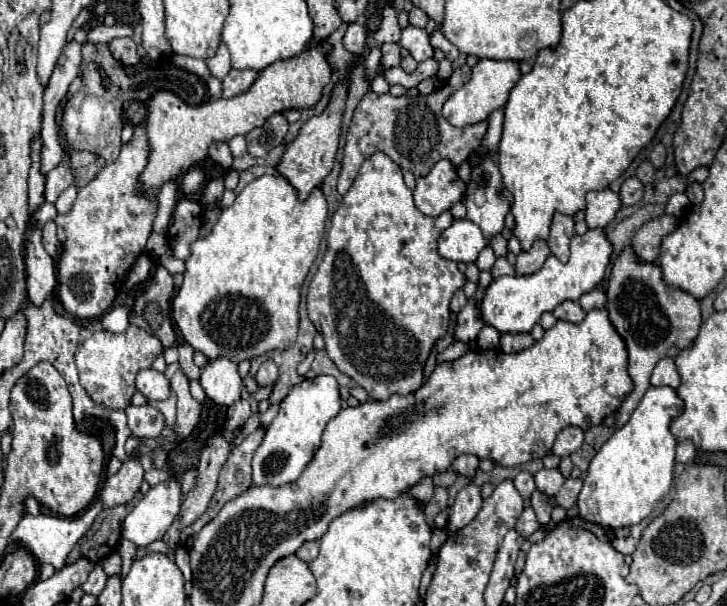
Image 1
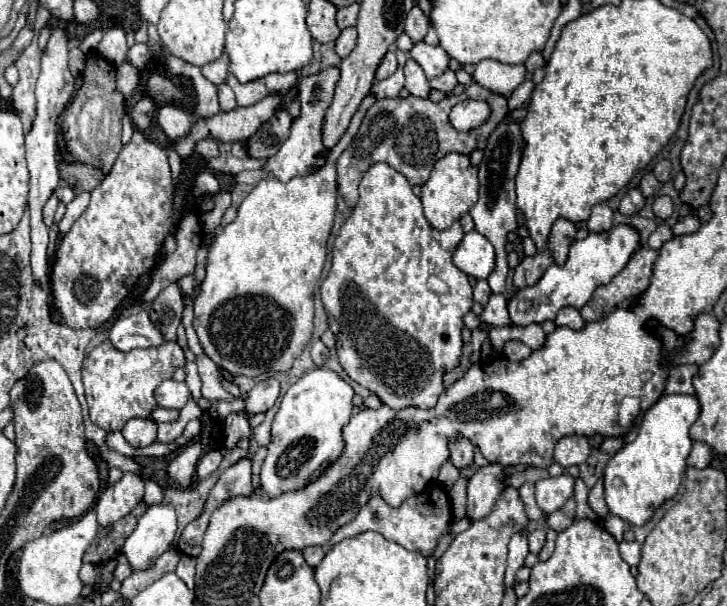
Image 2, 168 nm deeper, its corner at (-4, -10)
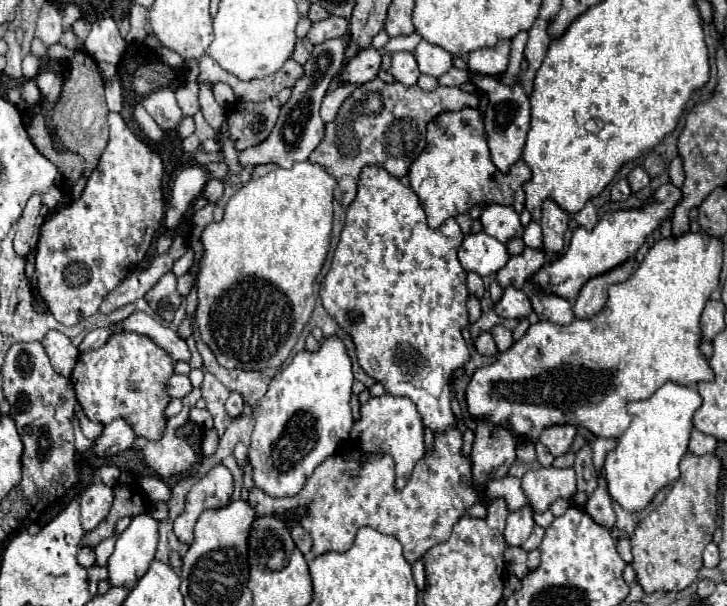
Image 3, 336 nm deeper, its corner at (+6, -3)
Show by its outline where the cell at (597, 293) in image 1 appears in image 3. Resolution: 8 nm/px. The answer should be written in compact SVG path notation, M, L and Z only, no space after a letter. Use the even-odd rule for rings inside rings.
M628 260L626 264L588 280L574 302L574 316L576 318L590 318L590 316L598 314L606 304L608 288L612 284L620 284L622 280L628 280L628 276L636 270L636 266L638 266L636 260Z

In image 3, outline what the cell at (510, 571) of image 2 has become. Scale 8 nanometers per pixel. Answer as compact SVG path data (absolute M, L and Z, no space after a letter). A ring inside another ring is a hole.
M526 504L522 506L520 510L516 512L510 512L508 514L508 520L506 520L506 530L504 530L504 538L510 546L518 546L518 544L524 544L530 536L534 528L534 518L532 518L532 508Z

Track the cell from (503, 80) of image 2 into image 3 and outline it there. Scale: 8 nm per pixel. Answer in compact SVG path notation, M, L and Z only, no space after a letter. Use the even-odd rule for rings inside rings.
M500 40L494 48L480 48L470 54L468 68L472 72L488 76L502 74L508 66L508 52L510 52L510 40Z

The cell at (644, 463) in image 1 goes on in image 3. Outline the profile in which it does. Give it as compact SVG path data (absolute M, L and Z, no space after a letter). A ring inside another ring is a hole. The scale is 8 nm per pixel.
M666 382L646 400L628 404L628 414L632 418L630 428L618 438L616 448L608 452L604 462L608 494L614 502L628 512L644 510L660 488L678 480L678 464L688 452L688 440L694 428L692 416L700 406L702 396L696 388L674 382Z

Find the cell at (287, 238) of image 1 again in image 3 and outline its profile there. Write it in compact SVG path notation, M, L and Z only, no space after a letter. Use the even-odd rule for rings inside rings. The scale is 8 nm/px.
M308 160L297 162L292 168L278 168L244 184L228 200L224 220L212 222L202 230L204 258L200 260L200 274L196 282L200 302L194 322L220 366L266 370L282 366L290 356L316 304L312 284L330 250L334 188L336 180L322 166Z

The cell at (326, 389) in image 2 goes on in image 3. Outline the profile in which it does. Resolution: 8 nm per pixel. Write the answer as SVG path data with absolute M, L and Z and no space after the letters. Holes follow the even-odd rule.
M328 336L322 340L320 348L316 352L302 350L294 356L294 360L282 368L272 382L268 384L268 390L260 402L260 412L256 418L256 426L252 430L252 442L248 448L248 460L252 466L252 478L254 484L274 496L294 496L302 490L310 474L318 464L322 464L330 454L334 454L350 436L350 430L354 426L352 412L350 412L350 396L352 396L352 360L346 352L344 342L338 336Z

